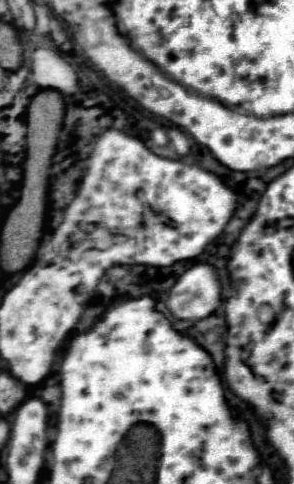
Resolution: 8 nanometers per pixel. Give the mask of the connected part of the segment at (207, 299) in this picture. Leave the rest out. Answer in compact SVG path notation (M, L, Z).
M197 263L189 267L171 287L167 309L183 321L209 317L221 303L219 277L215 267Z

